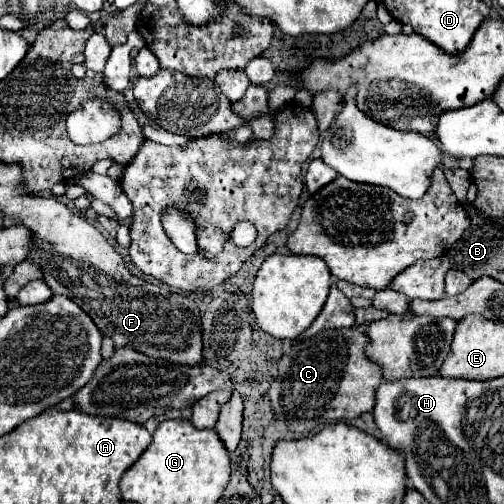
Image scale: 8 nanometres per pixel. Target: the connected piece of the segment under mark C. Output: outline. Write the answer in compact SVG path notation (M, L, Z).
M328 329L314 337L302 341L280 341L280 359L278 373L268 389L268 399L272 405L274 417L280 421L280 429L288 429L292 439L302 439L318 433L326 423L338 419L356 419L374 407L376 387L382 383L382 371L368 357L364 357L366 337L358 329Z

